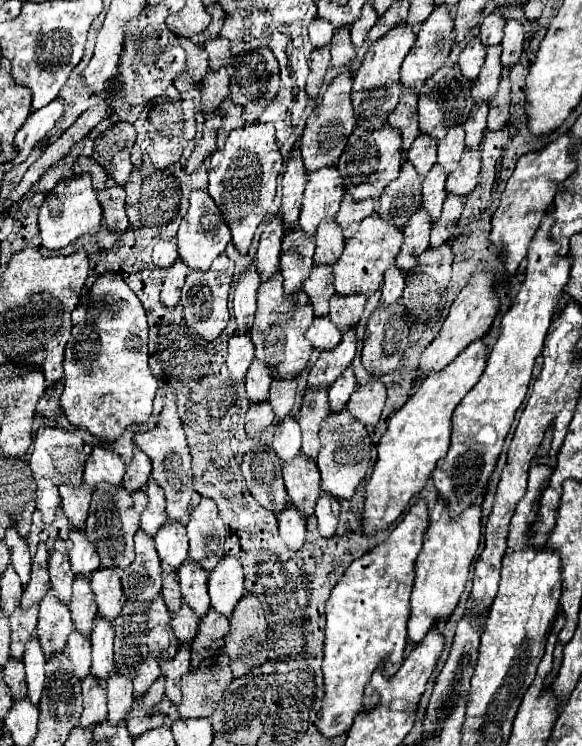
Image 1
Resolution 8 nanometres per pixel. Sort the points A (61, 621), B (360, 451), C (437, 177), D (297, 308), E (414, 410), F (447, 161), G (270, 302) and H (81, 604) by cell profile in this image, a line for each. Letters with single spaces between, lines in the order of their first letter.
A
B
C
D G
E
F
H

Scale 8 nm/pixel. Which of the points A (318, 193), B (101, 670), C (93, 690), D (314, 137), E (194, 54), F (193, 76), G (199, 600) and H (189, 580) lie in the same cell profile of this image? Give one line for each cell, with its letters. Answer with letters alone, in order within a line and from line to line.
A
B
C
D
E F
G H

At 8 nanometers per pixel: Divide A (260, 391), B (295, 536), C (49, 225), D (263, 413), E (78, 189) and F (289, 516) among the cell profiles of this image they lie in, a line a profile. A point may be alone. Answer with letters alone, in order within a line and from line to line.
A
B F
C E
D

